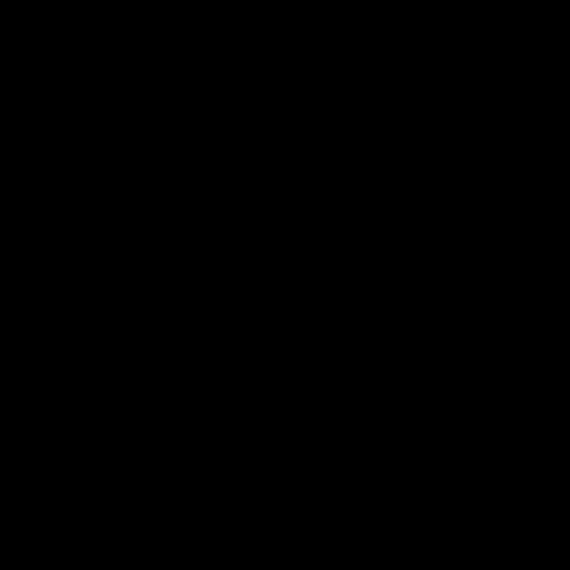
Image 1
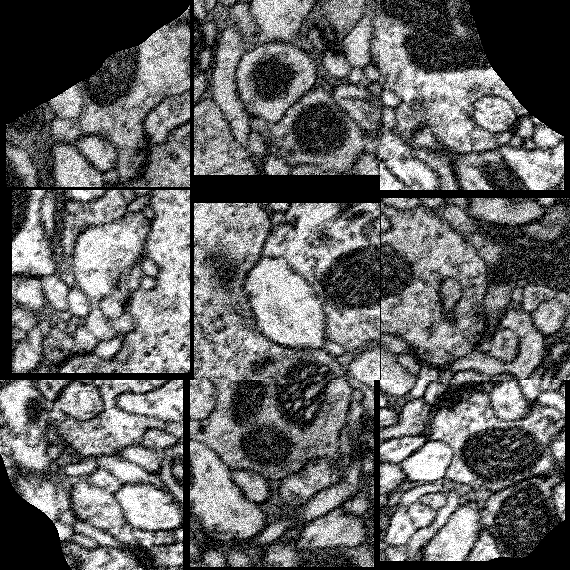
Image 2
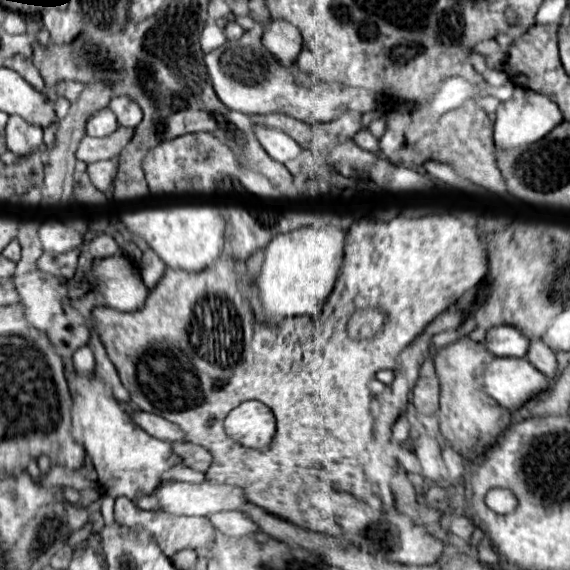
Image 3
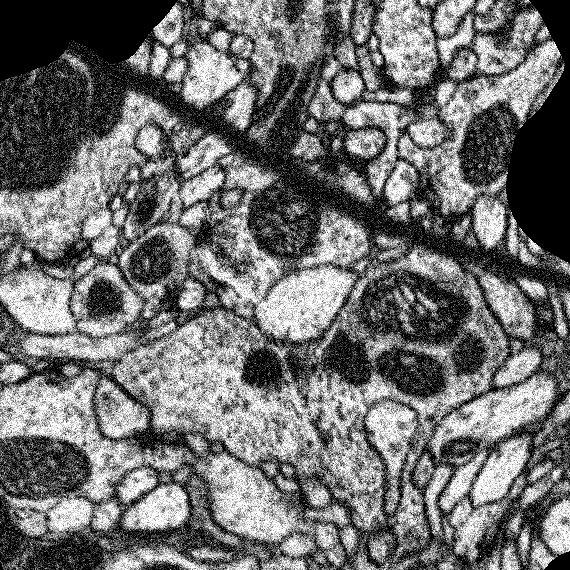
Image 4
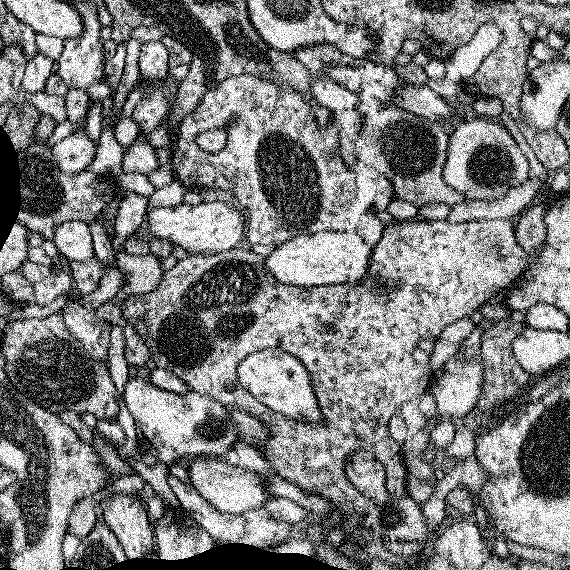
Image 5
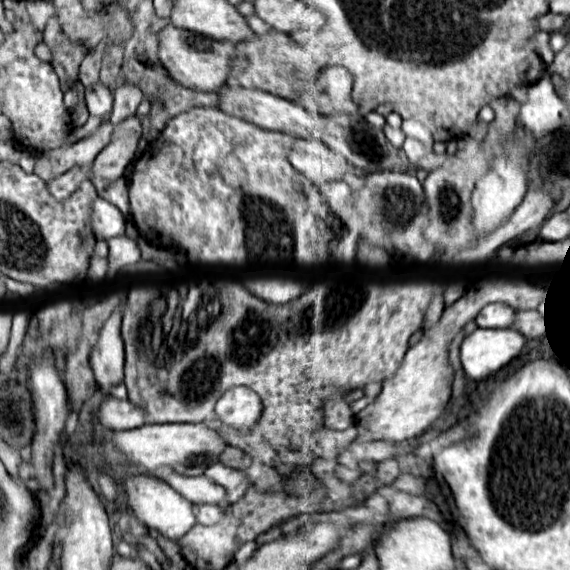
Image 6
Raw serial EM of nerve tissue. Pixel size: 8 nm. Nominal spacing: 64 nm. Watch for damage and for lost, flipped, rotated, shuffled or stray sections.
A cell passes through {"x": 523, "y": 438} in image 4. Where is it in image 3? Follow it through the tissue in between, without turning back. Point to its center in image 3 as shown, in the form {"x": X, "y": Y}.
{"x": 200, "y": 498}

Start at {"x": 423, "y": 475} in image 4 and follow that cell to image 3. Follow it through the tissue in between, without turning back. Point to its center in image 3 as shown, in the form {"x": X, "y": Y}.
{"x": 197, "y": 458}

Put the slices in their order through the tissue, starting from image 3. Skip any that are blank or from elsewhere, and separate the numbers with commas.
3, 5, 2, 4, 6

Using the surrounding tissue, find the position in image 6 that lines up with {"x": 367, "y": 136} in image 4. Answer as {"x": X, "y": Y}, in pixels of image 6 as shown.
{"x": 108, "y": 156}

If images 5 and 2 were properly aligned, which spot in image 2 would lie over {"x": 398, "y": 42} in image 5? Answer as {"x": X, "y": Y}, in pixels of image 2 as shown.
{"x": 401, "y": 105}

